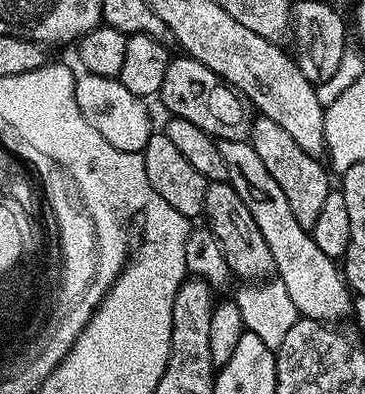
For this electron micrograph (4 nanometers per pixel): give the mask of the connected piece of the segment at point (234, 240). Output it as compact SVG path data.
M216 181L205 187L207 188L206 193L204 189L205 224L216 235L231 274L235 278L243 277L243 282L246 283L261 283L267 280L275 272L272 253L268 249L268 244L264 243L264 236L249 214L248 207L227 182Z

